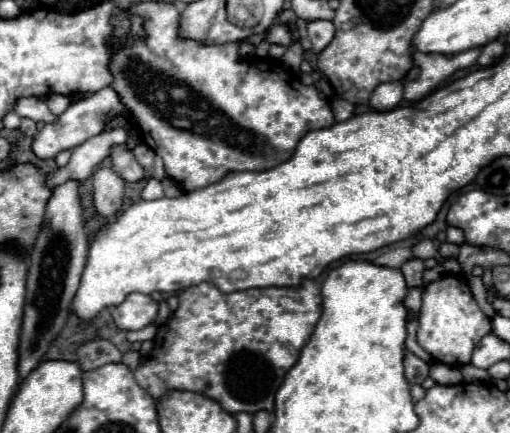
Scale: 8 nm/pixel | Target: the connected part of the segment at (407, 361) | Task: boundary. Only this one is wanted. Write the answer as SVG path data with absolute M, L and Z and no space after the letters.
M405 352L403 366L405 366L405 378L407 378L409 384L421 384L429 376L427 362L423 362L421 358L417 358L411 352Z

